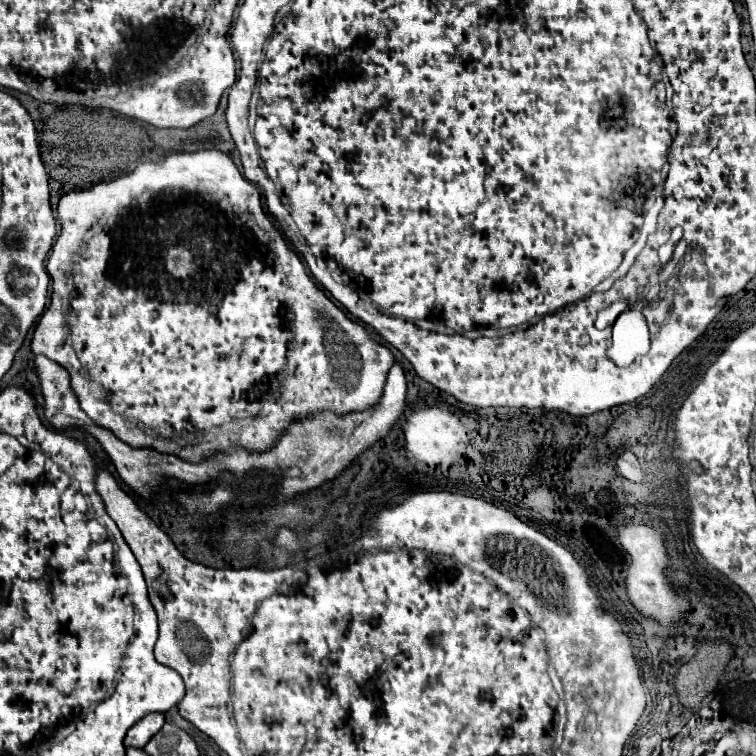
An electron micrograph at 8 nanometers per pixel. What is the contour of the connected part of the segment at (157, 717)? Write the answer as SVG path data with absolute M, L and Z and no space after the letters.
M162 712L148 714L146 718L142 718L140 722L136 722L128 730L128 734L124 738L124 744L126 746L134 746L134 748L142 748L162 728L162 724L164 724L164 714Z

